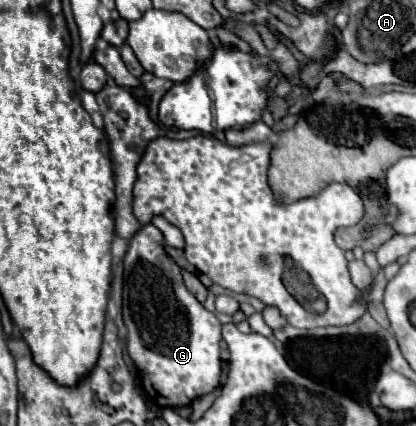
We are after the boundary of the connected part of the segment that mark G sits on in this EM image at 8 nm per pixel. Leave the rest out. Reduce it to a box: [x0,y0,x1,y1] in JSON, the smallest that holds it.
[123,222,223,408]

